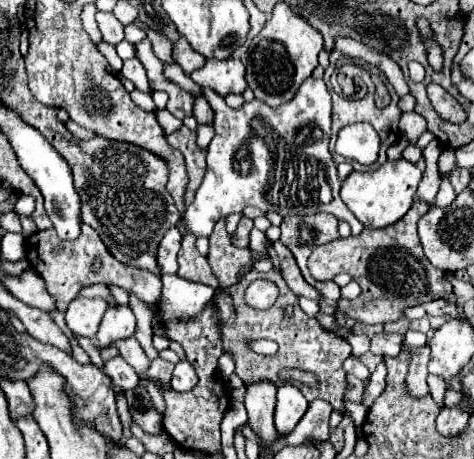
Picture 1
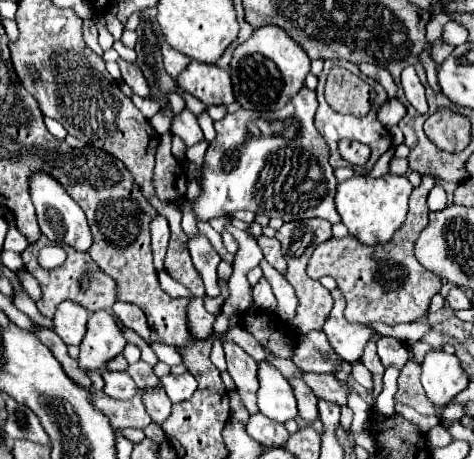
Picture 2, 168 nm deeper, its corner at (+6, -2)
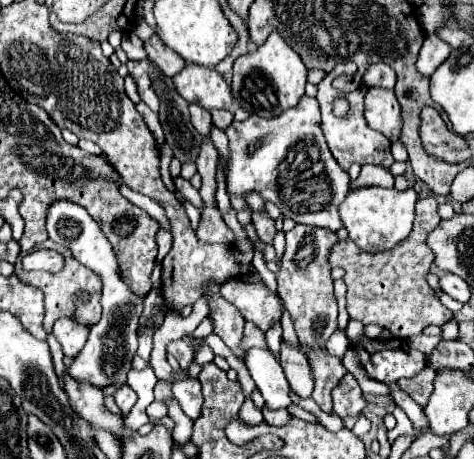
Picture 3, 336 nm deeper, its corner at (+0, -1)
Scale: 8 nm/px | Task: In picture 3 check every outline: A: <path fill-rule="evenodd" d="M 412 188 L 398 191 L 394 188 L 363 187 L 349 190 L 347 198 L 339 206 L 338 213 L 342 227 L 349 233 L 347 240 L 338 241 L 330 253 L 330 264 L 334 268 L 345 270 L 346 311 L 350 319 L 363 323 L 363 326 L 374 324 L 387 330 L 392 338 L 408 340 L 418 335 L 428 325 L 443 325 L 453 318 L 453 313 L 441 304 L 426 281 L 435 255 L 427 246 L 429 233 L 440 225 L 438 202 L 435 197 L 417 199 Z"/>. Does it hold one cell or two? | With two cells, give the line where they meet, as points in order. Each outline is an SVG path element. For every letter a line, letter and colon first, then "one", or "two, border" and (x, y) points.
A: two, border (418, 200), (415, 203), (415, 213), (408, 235), (393, 247), (368, 252), (348, 238)

